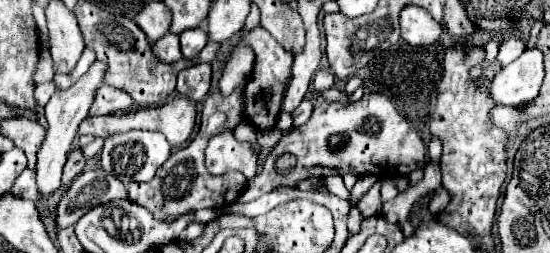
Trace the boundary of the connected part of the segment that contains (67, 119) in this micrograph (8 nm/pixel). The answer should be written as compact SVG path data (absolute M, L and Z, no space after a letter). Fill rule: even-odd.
M94 61L88 71L68 89L56 89L54 95L50 97L50 101L46 103L46 121L48 121L48 131L46 131L46 139L38 151L38 161L36 161L36 183L38 183L38 191L42 197L52 195L58 187L60 187L60 177L62 177L62 167L66 163L66 157L72 149L72 141L76 137L78 125L82 119L88 117L88 109L96 97L96 89L100 89L100 85L104 85L104 75L106 75L106 65L102 61Z

